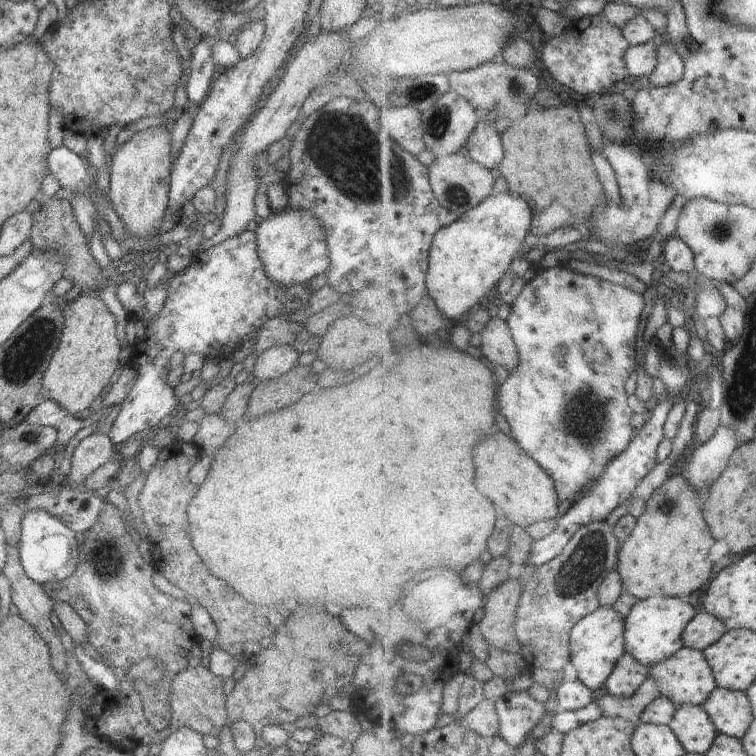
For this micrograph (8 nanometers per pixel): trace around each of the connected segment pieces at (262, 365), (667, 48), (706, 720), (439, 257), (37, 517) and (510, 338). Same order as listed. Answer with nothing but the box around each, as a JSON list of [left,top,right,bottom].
[[253,345,299,381],[647,42,687,87],[670,705,720,755],[428,194,534,322],[19,510,78,585],[481,317,521,372]]

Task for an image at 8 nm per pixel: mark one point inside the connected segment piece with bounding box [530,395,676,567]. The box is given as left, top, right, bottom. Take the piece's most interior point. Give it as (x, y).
(626, 472)

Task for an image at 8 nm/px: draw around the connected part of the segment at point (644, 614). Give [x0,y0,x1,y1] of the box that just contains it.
[625,596,699,667]

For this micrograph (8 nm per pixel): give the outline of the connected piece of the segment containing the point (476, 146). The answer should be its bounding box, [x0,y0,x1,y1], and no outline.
[467,120,506,168]

